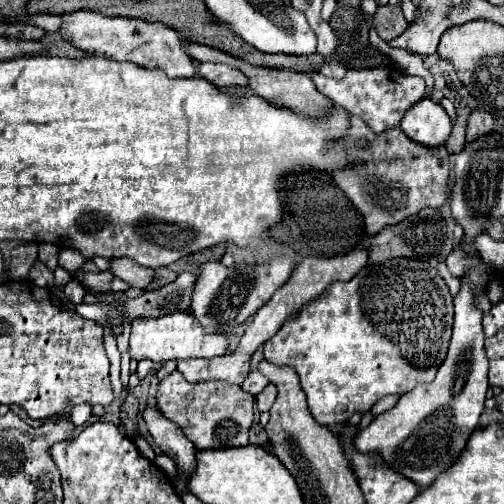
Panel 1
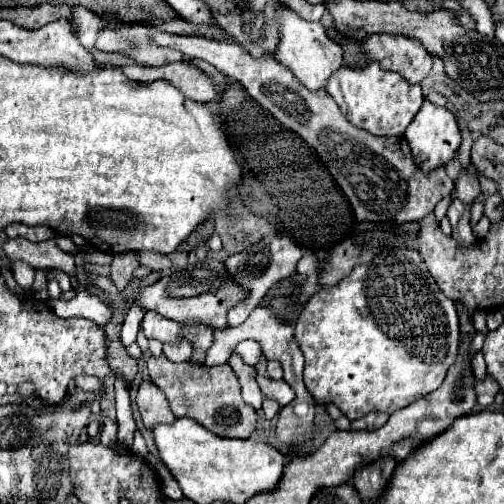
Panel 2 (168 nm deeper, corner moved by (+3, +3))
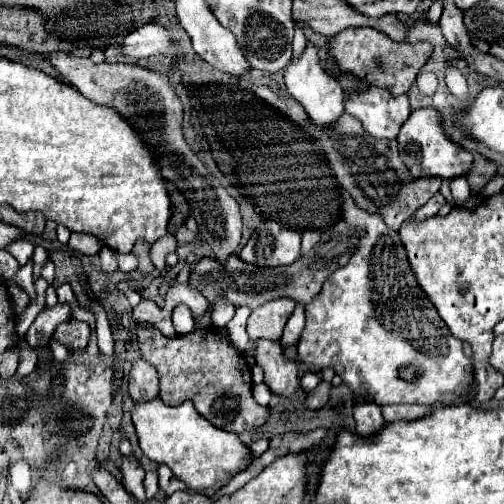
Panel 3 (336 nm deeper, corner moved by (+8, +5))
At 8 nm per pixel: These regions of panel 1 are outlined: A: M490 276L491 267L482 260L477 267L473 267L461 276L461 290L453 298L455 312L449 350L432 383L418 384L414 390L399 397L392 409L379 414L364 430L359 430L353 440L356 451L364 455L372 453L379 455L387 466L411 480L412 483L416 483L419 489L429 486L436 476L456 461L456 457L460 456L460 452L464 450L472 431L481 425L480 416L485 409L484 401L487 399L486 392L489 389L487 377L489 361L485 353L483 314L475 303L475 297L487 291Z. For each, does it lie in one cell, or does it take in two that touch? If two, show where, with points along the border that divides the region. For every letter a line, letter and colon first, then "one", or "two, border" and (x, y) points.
A: one

